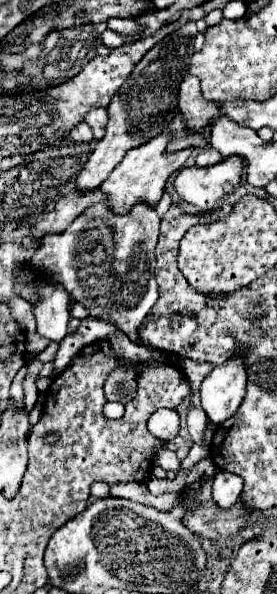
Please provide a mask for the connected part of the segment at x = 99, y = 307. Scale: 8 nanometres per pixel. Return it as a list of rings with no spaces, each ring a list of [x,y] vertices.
[[[105,202],[87,208],[67,230],[45,234],[31,256],[29,266],[61,282],[69,294],[83,302],[91,318],[109,322],[133,342],[137,330],[159,298],[155,280],[155,244],[159,216],[147,204],[135,204],[129,214],[115,216]]]

